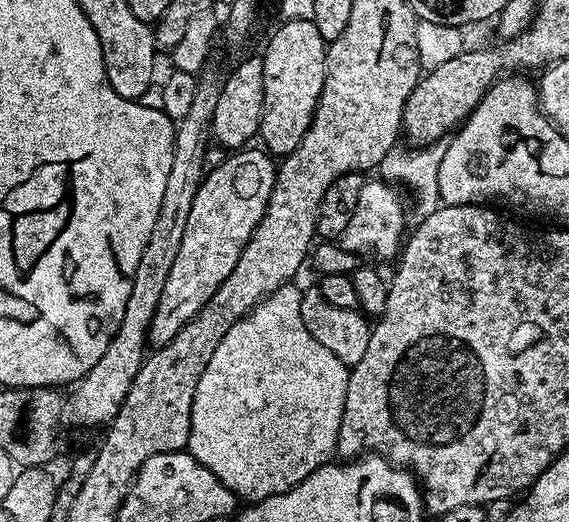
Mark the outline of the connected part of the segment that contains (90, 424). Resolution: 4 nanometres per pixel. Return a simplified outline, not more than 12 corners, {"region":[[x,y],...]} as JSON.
{"region":[[223,73],[198,76],[174,130],[156,226],[124,322],[61,403],[70,424],[116,418],[207,171]]}

